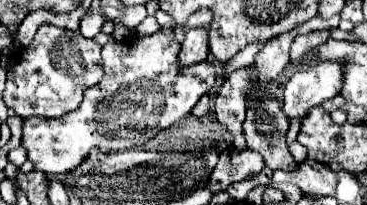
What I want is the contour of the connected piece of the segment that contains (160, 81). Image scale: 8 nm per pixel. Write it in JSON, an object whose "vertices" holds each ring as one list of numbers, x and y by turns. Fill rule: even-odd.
{"vertices":[[161,29,149,37,131,37,121,45,107,43,101,49,105,61,101,85,85,91,79,109,67,113,67,117,57,117,55,121,45,117,23,121,21,145,27,149,35,169,47,175,67,173,81,165,93,147,101,153,133,149,147,143,169,125,185,119,193,105,215,85,217,67,209,61,183,67,177,61,179,49,179,41,165,35],[145,55,157,55,157,59,149,61]]}

